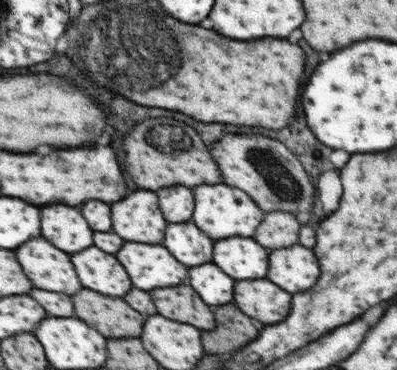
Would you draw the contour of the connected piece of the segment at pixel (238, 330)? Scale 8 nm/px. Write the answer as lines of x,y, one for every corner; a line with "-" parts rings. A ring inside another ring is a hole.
233,303
217,307
213,313
217,319
217,327
213,331
201,333
203,347
209,353
235,351
253,341
259,333
259,327
253,323
253,319
243,315

